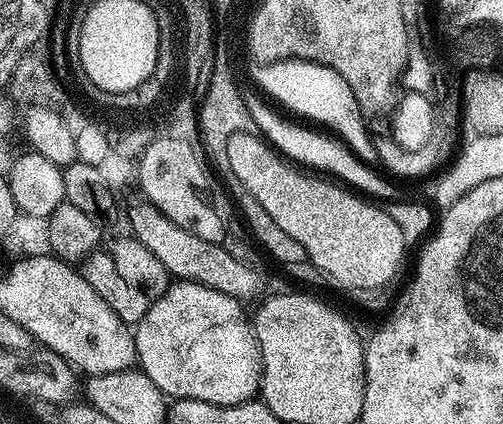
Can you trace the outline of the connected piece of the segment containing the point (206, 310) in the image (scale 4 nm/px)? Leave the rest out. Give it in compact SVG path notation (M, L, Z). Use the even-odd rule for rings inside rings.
M170 283L169 289L153 303L151 310L147 310L142 320L136 321L133 341L140 371L145 372L169 398L211 402L219 406L244 404L254 399L261 386L261 354L253 338L253 325L241 308L244 308L242 301L234 296L202 284Z

